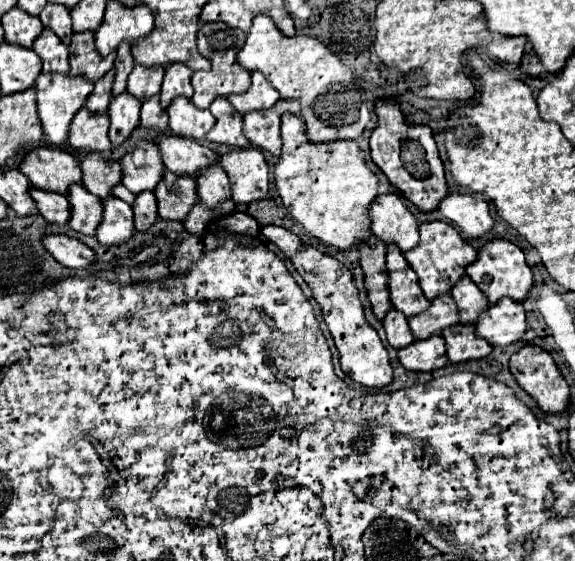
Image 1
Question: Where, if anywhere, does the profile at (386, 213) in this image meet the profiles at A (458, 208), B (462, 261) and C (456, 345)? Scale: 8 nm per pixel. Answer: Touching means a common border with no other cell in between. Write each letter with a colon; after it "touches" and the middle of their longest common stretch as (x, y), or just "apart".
A: apart
B: touches (418, 240)
C: apart

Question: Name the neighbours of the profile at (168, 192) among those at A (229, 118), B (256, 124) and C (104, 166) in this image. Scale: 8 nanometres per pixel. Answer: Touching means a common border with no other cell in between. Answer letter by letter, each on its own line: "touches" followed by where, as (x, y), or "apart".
A: apart
B: apart
C: apart

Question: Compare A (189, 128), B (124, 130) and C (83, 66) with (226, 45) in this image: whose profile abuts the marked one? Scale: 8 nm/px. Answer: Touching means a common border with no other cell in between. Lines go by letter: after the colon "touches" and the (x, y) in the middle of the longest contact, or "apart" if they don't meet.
A: touches (196, 106)
B: apart
C: apart

